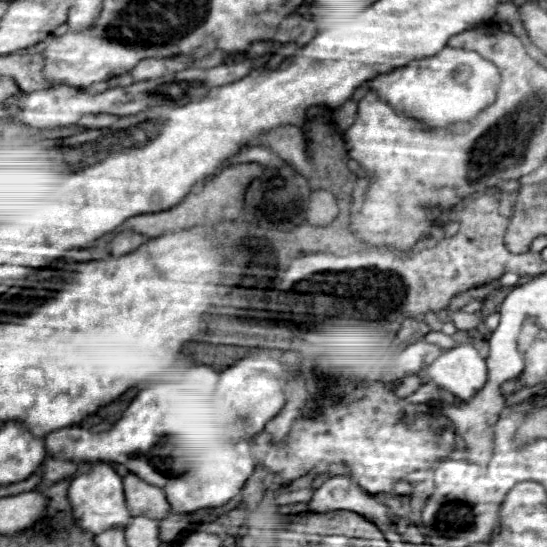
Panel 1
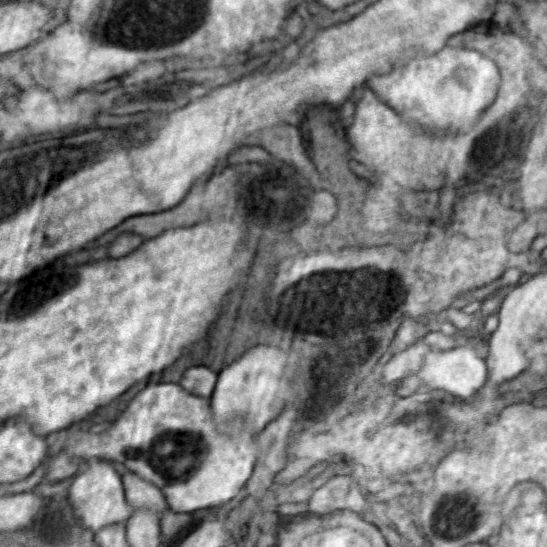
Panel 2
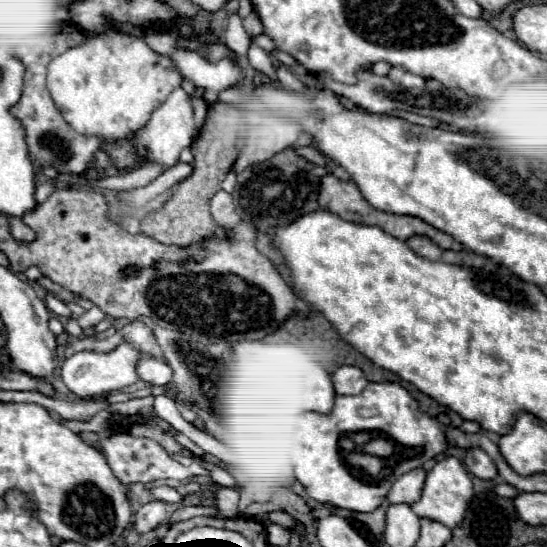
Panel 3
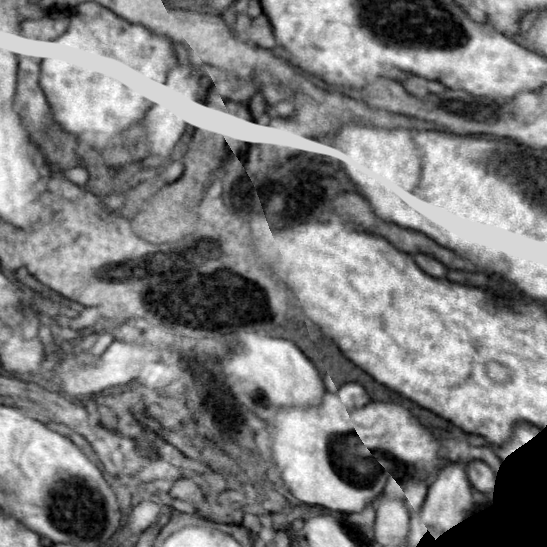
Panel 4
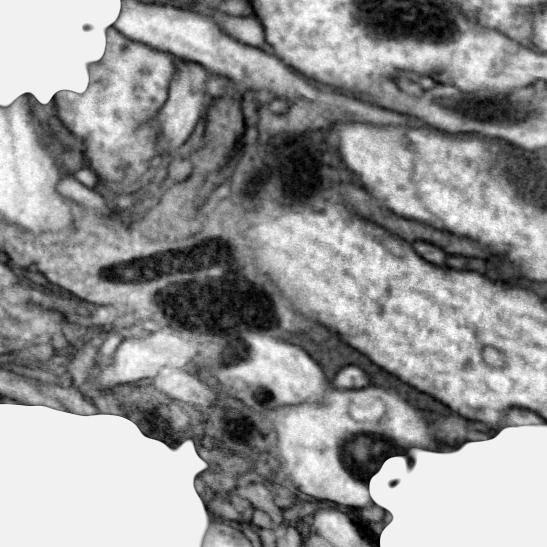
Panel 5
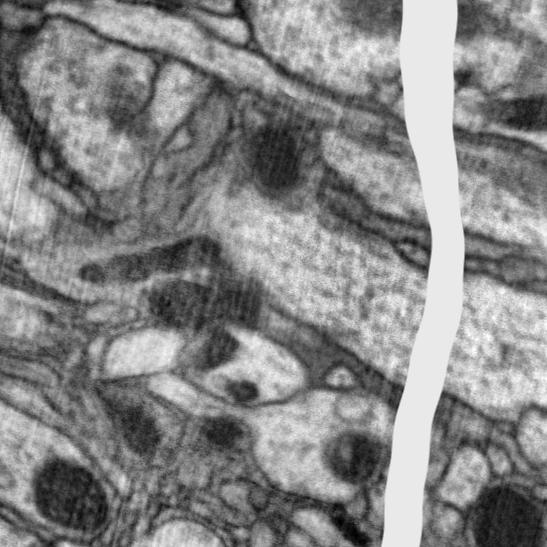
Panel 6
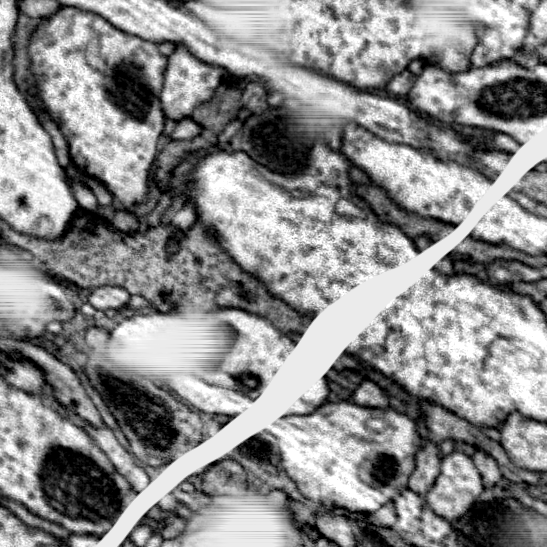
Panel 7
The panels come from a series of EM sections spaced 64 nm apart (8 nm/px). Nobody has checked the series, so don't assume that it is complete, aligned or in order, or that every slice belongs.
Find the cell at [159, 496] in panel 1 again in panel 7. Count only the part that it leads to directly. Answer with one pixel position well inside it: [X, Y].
[427, 459]

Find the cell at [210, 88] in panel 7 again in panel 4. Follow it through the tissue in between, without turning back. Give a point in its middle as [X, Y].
[165, 122]

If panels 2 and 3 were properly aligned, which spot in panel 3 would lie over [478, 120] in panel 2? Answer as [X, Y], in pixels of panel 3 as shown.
[68, 120]

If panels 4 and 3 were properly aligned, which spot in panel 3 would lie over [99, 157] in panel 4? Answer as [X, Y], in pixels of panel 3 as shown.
[108, 158]

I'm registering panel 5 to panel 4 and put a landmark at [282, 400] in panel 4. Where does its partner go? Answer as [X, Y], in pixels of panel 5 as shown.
[290, 402]

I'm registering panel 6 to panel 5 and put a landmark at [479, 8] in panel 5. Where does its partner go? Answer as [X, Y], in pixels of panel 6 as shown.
[509, 10]

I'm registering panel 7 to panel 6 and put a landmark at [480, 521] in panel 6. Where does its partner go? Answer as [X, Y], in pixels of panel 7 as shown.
[470, 534]

